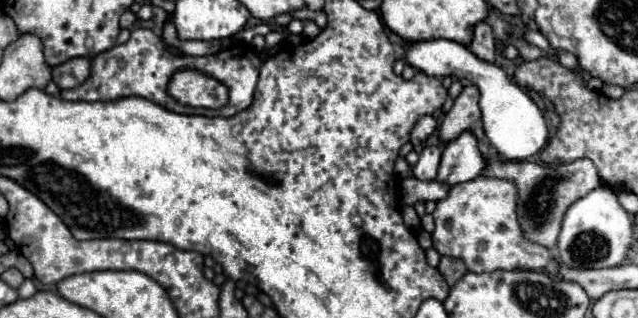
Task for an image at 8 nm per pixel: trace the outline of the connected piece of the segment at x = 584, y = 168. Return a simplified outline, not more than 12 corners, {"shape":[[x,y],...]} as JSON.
{"shape":[[489,160],[483,176],[513,180],[519,222],[553,248],[567,208],[599,186],[591,160]]}

